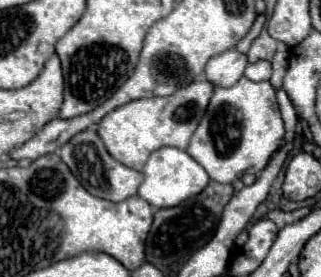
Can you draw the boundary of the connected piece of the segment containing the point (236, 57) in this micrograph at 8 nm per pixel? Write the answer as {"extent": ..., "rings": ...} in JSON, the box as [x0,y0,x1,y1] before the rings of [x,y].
{"extent":[204,49,248,87],"rings":[[[230,49],[230,51],[224,51],[210,59],[206,63],[204,75],[216,87],[232,87],[244,75],[246,65],[248,65],[246,55],[238,53],[236,49]]]}

